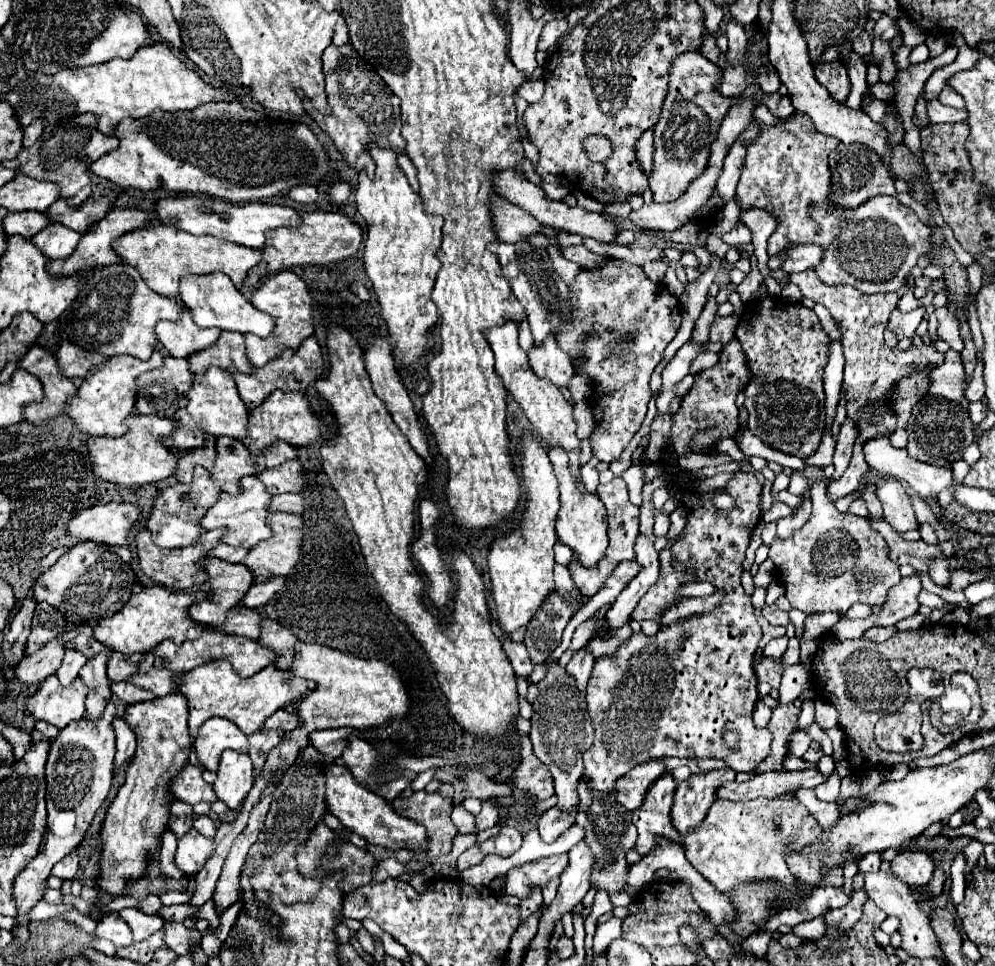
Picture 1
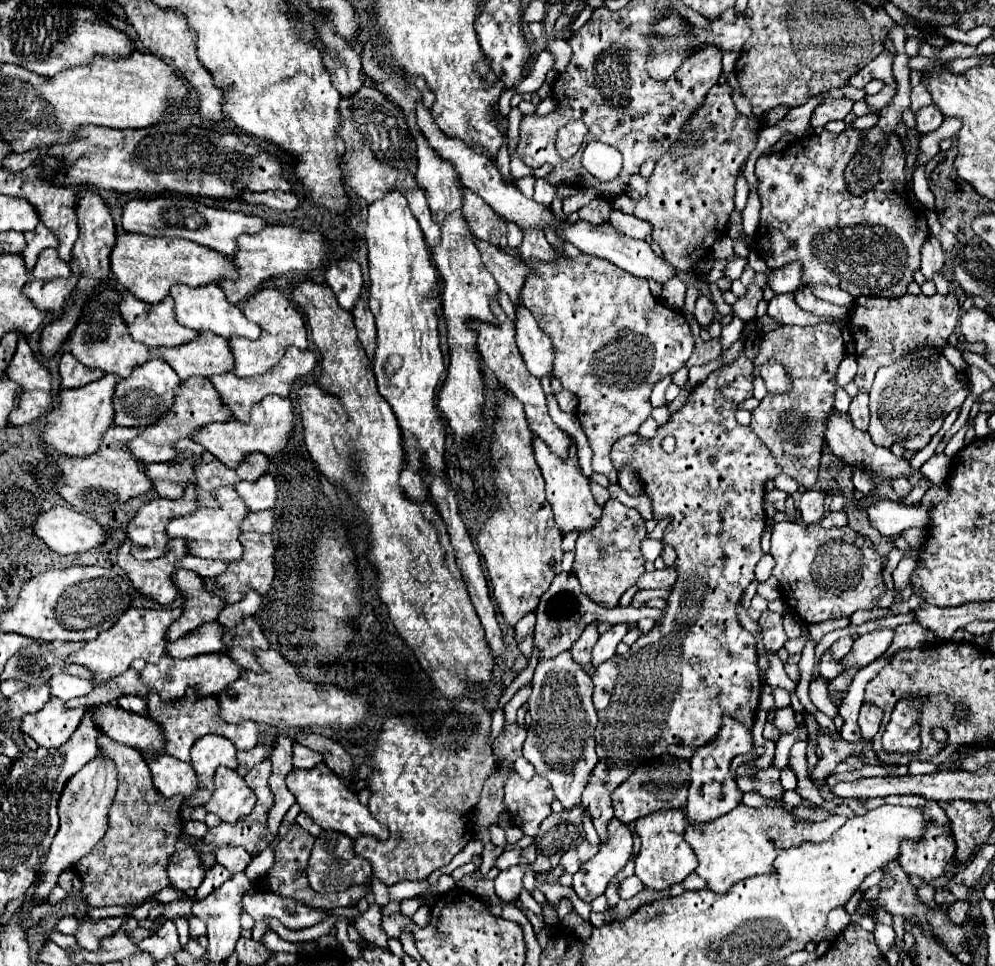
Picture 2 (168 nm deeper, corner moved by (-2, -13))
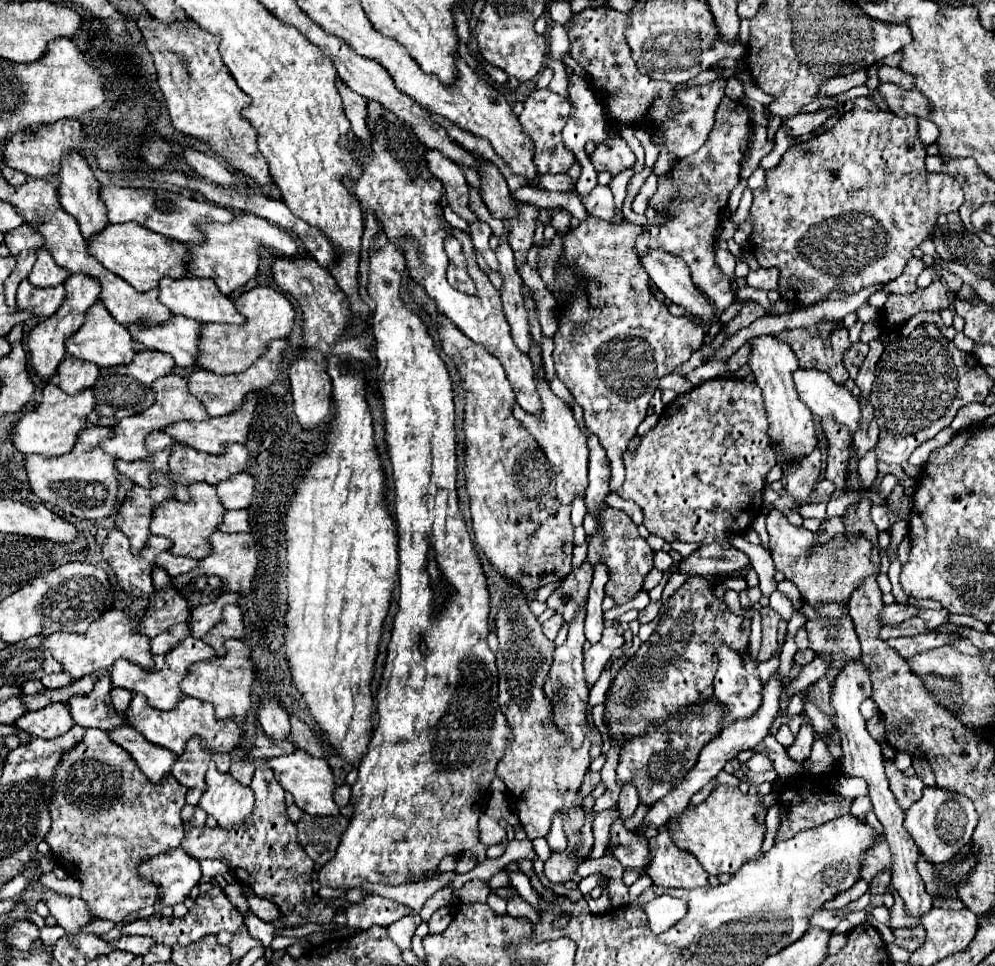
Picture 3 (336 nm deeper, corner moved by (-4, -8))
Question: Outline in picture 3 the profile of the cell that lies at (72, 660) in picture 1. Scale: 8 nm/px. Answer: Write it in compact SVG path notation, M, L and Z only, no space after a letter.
M61 671L61 673L51 673L51 675L45 675L41 677L41 683L47 687L47 689L57 689L57 687L65 687L69 685L73 679L67 677L67 671Z

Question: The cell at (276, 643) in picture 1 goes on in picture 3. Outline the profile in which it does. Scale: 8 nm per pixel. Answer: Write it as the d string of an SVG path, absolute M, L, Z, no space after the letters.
M225 605L223 607L223 617L219 621L219 625L215 625L215 629L211 629L203 641L211 647L215 647L215 653L217 657L223 657L225 653L225 647L223 647L223 641L229 639L229 637L235 637L235 639L241 639L245 633L245 627L243 627L243 615L241 615L241 609L237 605Z

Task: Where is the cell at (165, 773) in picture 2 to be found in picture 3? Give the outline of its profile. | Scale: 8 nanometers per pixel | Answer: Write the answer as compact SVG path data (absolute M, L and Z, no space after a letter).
M121 725L119 729L107 731L111 741L127 749L127 753L135 759L139 769L149 777L151 783L157 783L165 777L165 773L171 771L171 765L177 761L177 755L151 745L147 739L143 739L131 725Z

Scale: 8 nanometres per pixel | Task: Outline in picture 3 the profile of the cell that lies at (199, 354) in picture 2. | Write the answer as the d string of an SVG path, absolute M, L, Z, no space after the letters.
M171 315L171 321L167 321L167 325L147 329L143 329L143 325L129 325L127 329L133 333L135 341L143 343L147 349L169 353L179 367L195 367L201 331L199 321Z

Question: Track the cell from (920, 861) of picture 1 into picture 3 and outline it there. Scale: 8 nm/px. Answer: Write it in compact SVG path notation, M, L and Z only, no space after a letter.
M925 787L923 797L909 807L905 813L905 827L915 839L919 851L931 863L947 863L953 855L971 841L973 829L977 827L977 811L973 803L955 791L945 791L939 787Z

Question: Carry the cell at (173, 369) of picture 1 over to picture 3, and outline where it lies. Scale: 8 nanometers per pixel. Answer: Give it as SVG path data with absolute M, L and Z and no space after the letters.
M143 349L135 353L135 361L131 365L119 365L115 369L101 369L97 383L93 385L93 393L97 399L95 409L91 411L89 423L91 425L101 425L101 427L115 427L123 417L137 415L153 405L153 391L151 383L157 377L165 377L173 371L175 363L167 353L155 353L155 349Z

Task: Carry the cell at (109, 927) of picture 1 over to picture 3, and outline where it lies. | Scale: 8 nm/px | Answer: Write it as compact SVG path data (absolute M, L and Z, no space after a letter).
M45 891L41 899L49 907L51 915L59 921L59 925L67 933L79 933L79 929L91 921L91 917L87 913L87 905L79 897L61 895L55 891Z

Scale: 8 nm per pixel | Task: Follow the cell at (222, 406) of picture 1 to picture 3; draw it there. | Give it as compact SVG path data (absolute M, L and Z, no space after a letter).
M167 375L167 377L159 377L157 381L153 381L153 393L155 393L155 403L145 409L143 413L137 413L135 417L125 417L123 421L119 421L119 425L113 427L113 437L103 439L101 447L103 451L111 453L117 459L123 461L137 461L137 459L145 459L147 457L147 449L145 449L145 437L155 431L155 429L165 429L167 425L175 423L175 421L207 421L209 415L203 407L203 403L193 397L187 391L187 383L181 375Z

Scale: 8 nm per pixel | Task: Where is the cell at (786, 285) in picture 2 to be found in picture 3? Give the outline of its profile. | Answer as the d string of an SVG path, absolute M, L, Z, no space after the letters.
M759 267L757 271L749 271L749 275L747 275L747 285L765 289L765 291L777 289L777 281L779 281L779 269L775 269L775 267L771 267L771 269Z

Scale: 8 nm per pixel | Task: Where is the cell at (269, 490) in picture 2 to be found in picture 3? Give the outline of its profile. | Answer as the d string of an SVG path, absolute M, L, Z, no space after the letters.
M239 473L215 485L215 491L219 491L219 501L223 501L225 509L247 509L253 497L253 485L255 479L251 475Z

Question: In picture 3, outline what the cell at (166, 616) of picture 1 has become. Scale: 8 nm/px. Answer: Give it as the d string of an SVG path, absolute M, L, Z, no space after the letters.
M111 609L103 613L95 623L89 625L85 633L53 633L45 637L43 645L53 653L53 657L71 673L73 679L85 677L95 671L109 669L117 659L129 659L141 669L153 669L153 657L149 653L149 637L141 635L135 627L129 625L129 617L121 609Z

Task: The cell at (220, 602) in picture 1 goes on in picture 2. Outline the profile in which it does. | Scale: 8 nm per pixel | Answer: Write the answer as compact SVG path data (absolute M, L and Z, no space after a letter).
M177 570L173 574L173 580L179 586L181 596L185 598L185 608L181 618L177 618L167 630L167 638L171 642L181 638L189 630L195 630L197 626L217 620L217 614L227 604L221 596L205 586L205 578L193 574L191 570Z

